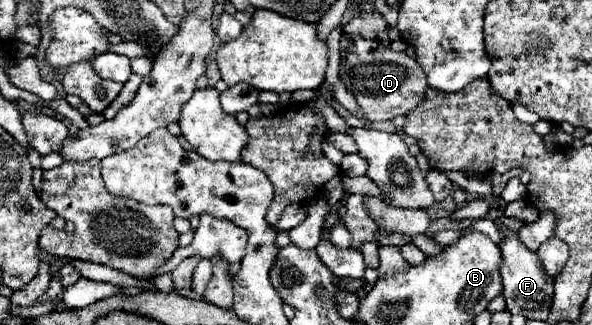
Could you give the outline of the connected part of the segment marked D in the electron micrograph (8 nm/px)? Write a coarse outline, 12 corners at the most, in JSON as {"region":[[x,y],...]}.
{"region":[[354,36],[340,78],[370,122],[416,108],[420,64]]}

